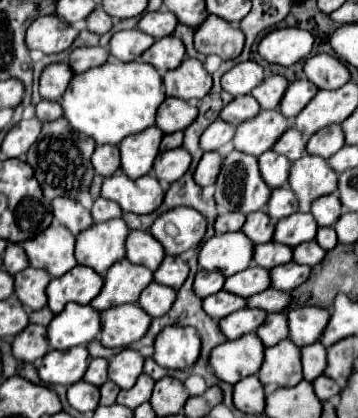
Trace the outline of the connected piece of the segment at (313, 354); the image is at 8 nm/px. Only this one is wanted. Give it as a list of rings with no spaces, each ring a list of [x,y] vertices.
[[[320,342],[302,346],[302,368],[304,380],[308,382],[312,382],[316,376],[322,374],[322,370],[326,368],[326,348]]]

